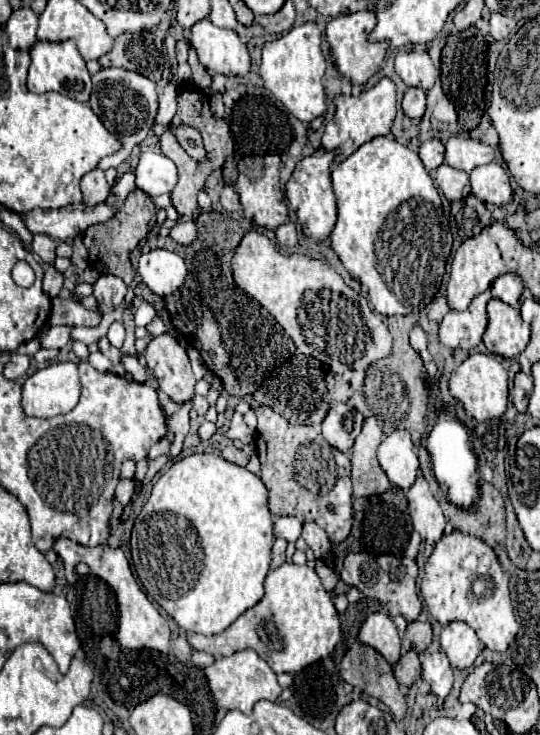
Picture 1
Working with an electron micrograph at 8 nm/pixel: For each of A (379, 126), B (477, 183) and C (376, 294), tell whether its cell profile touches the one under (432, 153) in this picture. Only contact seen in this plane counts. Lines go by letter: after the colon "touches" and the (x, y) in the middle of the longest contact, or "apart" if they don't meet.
A: apart
B: apart
C: touches (423, 163)

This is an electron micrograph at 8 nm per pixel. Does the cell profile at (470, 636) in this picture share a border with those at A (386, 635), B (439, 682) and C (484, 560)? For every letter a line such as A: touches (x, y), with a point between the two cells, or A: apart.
A: apart
B: touches (447, 658)
C: touches (470, 626)

